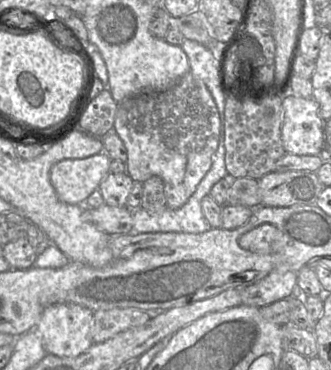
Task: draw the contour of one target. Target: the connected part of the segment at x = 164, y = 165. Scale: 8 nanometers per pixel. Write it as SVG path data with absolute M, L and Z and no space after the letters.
M189 71L166 91L141 94L118 102L113 130L127 150L126 173L136 182L144 182L152 176L160 177L164 184L167 207L178 209L195 192L212 165L219 144L220 117L206 85Z

